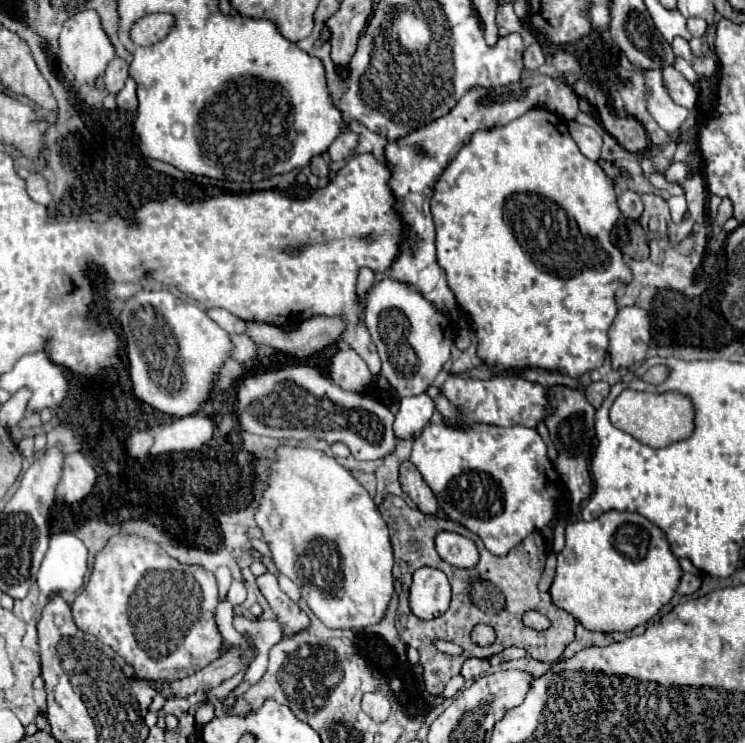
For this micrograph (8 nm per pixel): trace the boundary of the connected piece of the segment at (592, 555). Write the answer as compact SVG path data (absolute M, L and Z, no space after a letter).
M606 511L592 521L572 521L566 527L566 547L558 553L556 575L550 587L550 597L556 607L570 611L588 631L632 631L648 623L676 593L682 577L678 559L672 555L664 533L638 513Z

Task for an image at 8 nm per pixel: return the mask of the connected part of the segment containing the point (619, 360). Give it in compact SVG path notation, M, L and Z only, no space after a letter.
M624 307L608 329L612 369L628 369L644 361L650 343L650 317L640 307Z

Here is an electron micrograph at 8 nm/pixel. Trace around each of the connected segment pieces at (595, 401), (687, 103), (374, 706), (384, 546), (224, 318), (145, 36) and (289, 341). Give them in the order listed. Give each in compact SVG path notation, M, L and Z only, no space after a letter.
M600 381L600 383L592 383L590 387L586 387L586 389L584 389L584 393L586 393L588 401L598 409L598 407L602 405L604 397L610 393L610 385L608 385L608 383L604 383L604 381Z
M674 65L662 69L662 79L664 79L664 85L666 85L670 97L678 105L682 105L682 107L694 107L696 105L694 87L690 85L690 81Z
M372 691L372 693L366 693L364 699L362 699L362 709L376 721L386 721L388 715L390 715L390 701L384 693L378 693L378 691Z
M278 445L272 449L268 485L258 501L254 519L272 551L276 567L298 583L302 597L314 615L332 629L352 629L374 625L384 617L384 609L394 591L390 531L368 491L334 457L310 447Z
M208 309L206 315L210 315L210 319L214 319L226 333L236 333L236 335L244 333L244 321L228 313L226 309Z
M154 13L138 19L130 31L132 41L138 45L152 45L164 39L174 29L174 15L170 13Z
M310 317L294 331L284 331L270 323L246 323L246 335L254 343L280 349L298 359L322 351L326 345L334 343L342 331L344 323L338 317Z

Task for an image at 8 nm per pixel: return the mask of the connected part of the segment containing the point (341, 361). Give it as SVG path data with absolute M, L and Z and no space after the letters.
M344 349L334 353L330 361L330 377L344 391L364 391L372 373L354 349Z

